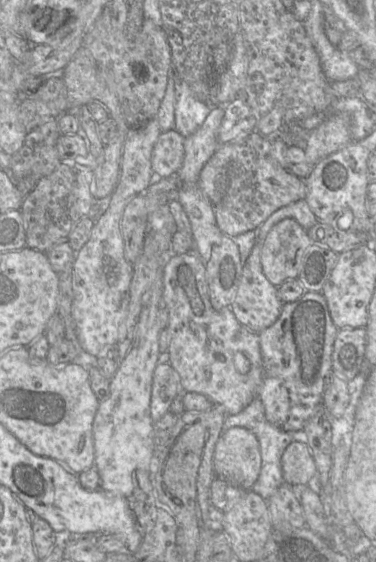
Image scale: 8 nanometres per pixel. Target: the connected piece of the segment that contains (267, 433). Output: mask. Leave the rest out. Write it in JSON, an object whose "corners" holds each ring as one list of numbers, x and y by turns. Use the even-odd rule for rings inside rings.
{"corners":[[254,398,241,412,234,415,227,415,223,423,223,432,232,427,243,427,252,432,258,442,261,454,261,470,251,491,257,493,267,500,277,489,284,484,284,478,281,469,281,457,286,447,293,442,294,432,284,431,272,425,265,416,265,410,261,399]]}

